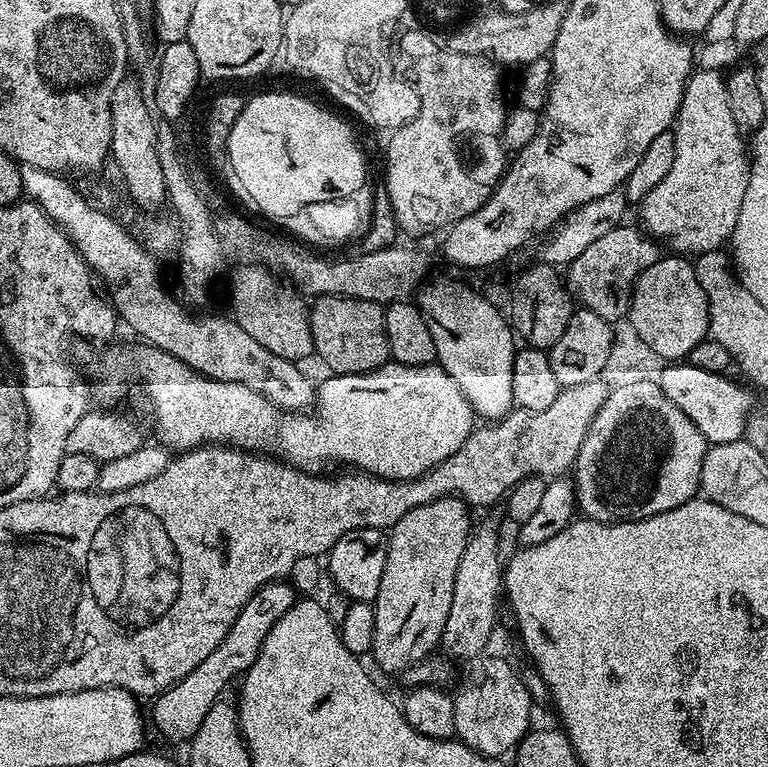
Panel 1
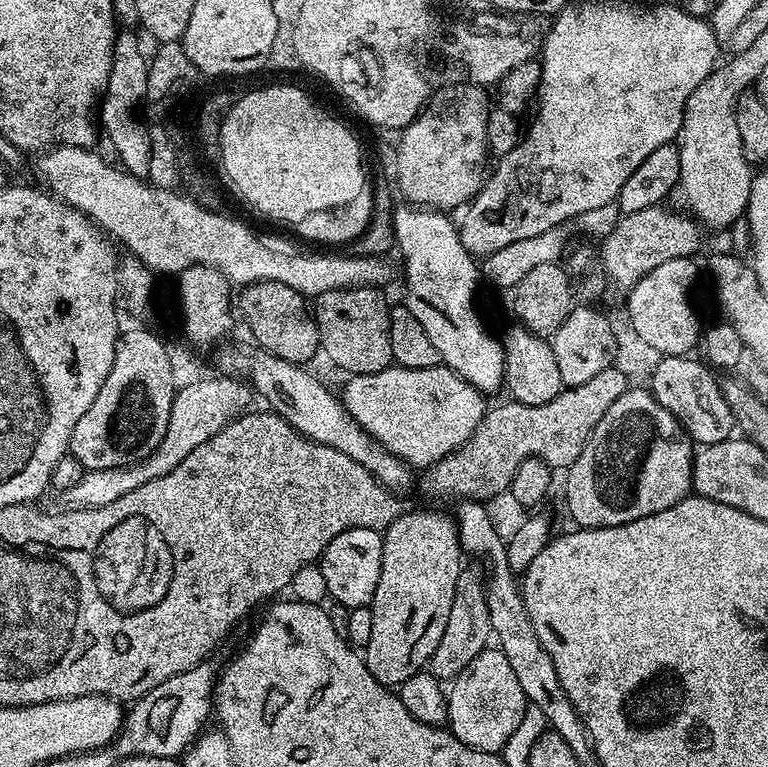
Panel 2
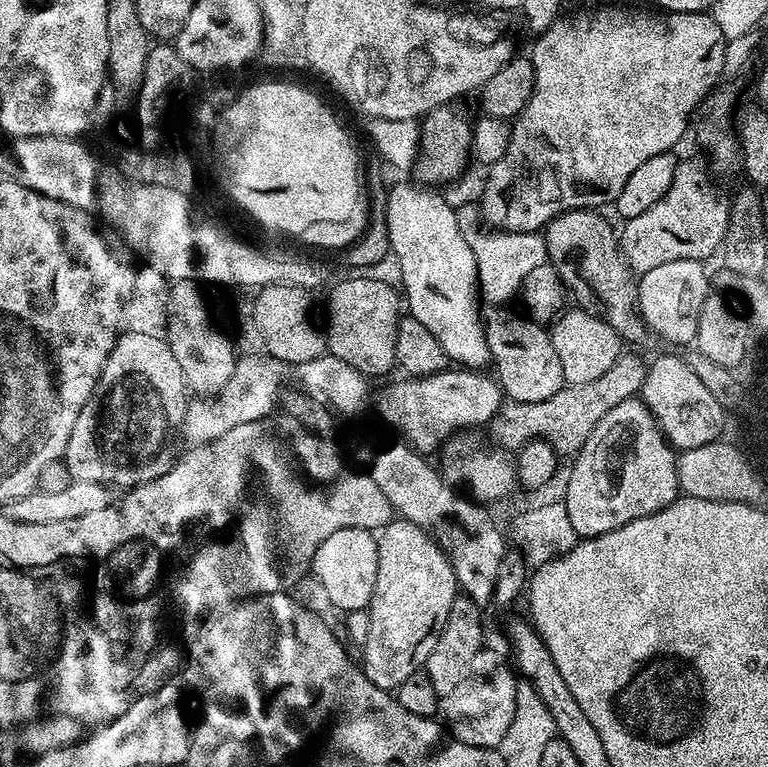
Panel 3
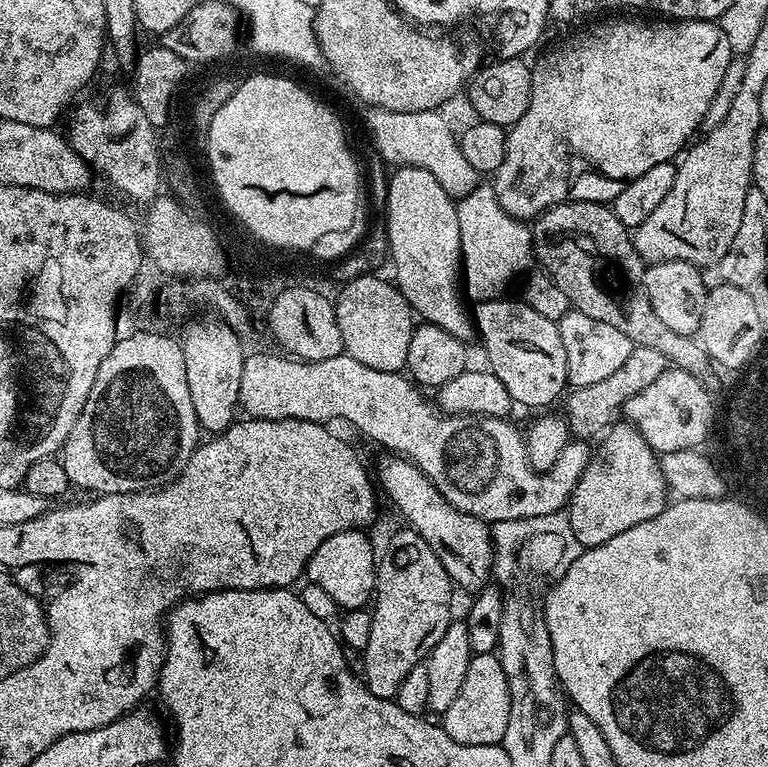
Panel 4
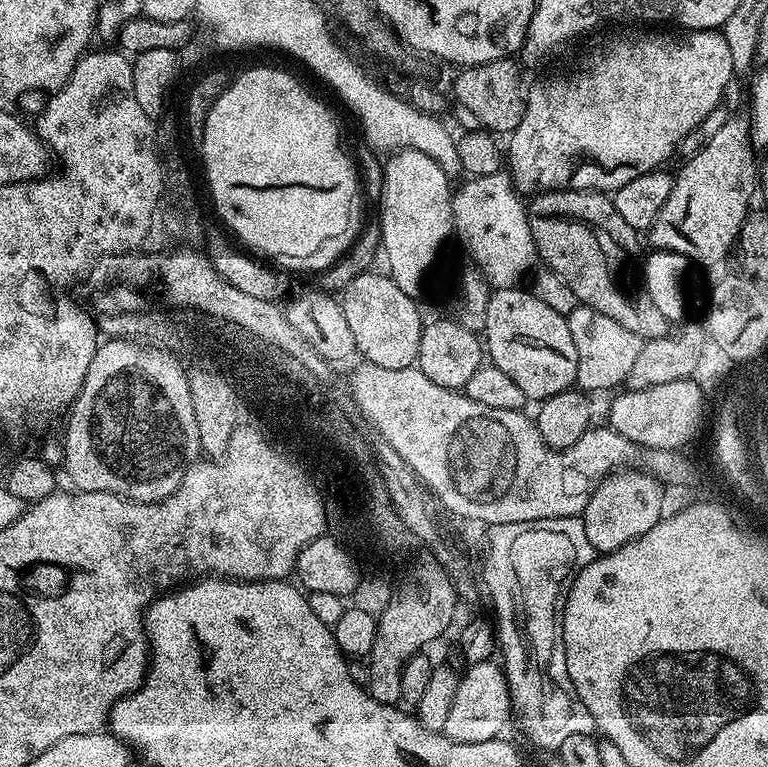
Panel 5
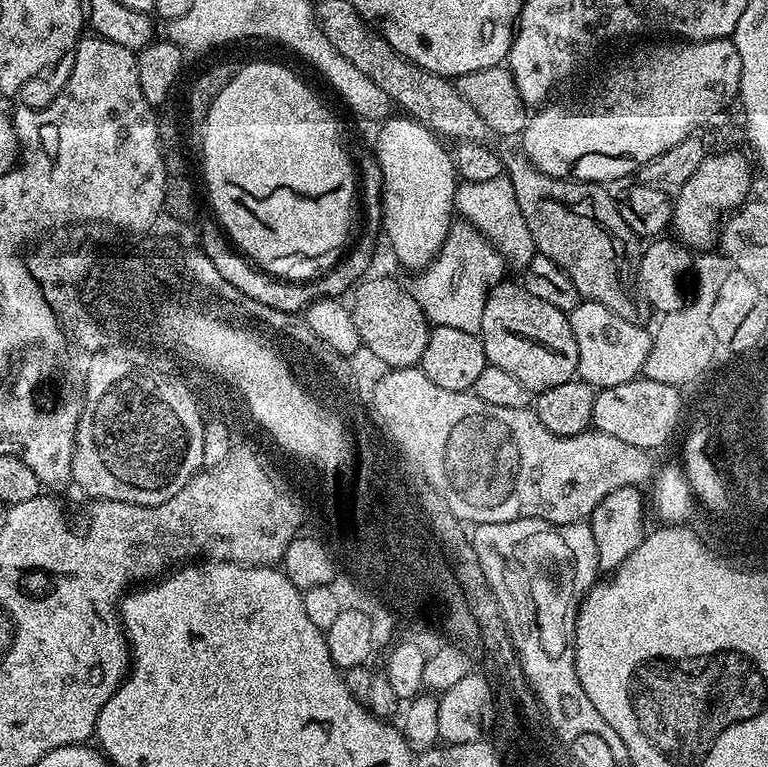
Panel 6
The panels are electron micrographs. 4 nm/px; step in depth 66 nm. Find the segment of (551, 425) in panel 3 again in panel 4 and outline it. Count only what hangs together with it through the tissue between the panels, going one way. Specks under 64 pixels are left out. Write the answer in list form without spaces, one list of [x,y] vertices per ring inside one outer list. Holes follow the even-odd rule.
[[[636,346],[630,358],[626,358],[626,362],[622,362],[622,367],[614,370],[610,378],[602,378],[602,382],[594,382],[594,386],[572,388],[562,400],[562,404],[568,407],[566,419],[571,435],[576,438],[599,437],[617,419],[624,403],[634,398],[634,394],[642,394],[642,390],[646,390],[646,386],[650,386],[650,382],[654,382],[654,378],[658,378],[658,374],[662,374],[667,367],[667,356],[658,354],[658,350]]]

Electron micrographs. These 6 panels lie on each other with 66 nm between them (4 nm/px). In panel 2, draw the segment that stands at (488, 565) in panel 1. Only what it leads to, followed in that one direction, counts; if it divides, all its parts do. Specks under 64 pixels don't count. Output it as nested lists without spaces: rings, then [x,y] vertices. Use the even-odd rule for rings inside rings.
[[[465,567],[458,578],[458,586],[454,590],[454,603],[450,606],[450,618],[446,621],[446,630],[442,634],[442,642],[438,642],[438,650],[434,650],[430,661],[430,671],[442,682],[455,680],[482,649],[489,647],[493,635],[490,626],[490,606],[486,591],[486,580],[474,569]]]

